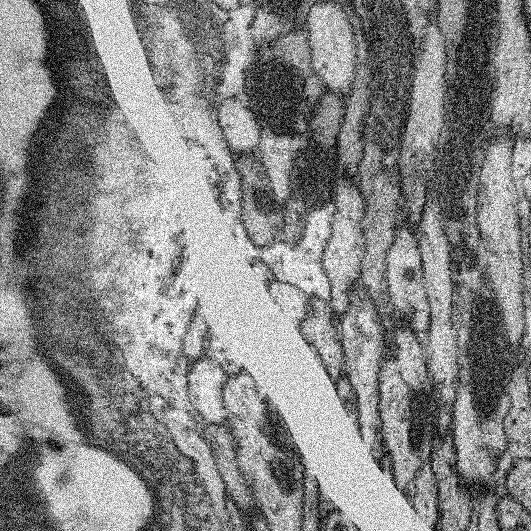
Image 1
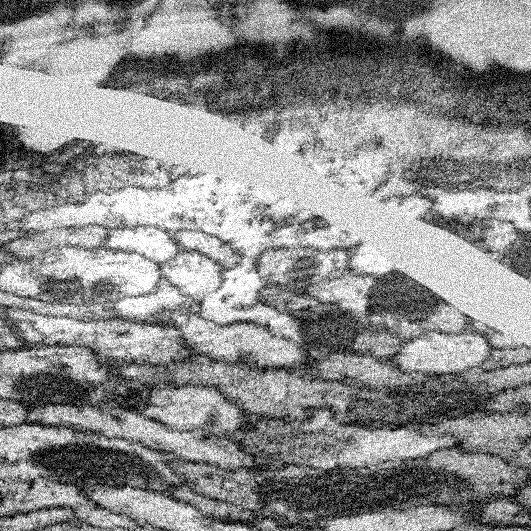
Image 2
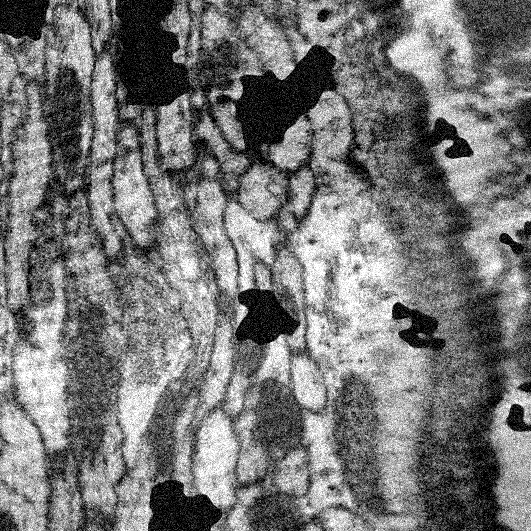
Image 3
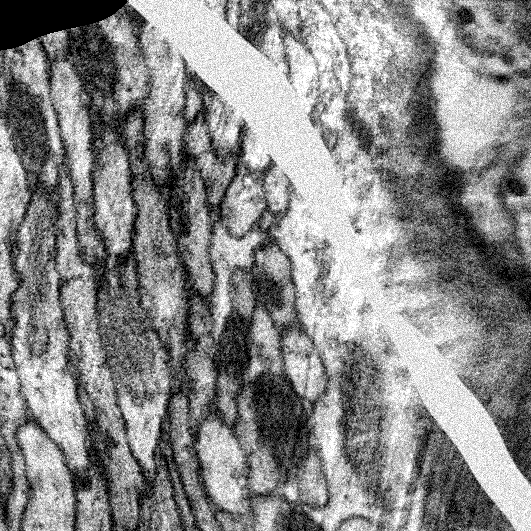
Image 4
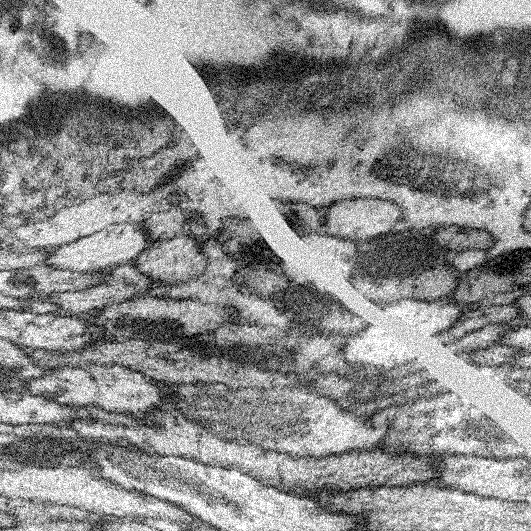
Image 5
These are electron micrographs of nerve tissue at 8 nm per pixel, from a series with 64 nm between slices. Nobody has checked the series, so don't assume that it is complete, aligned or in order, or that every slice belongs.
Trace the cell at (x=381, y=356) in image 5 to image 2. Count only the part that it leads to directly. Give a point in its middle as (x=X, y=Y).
(x=434, y=353)

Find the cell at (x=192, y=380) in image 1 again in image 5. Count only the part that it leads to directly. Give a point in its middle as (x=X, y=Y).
(x=110, y=248)

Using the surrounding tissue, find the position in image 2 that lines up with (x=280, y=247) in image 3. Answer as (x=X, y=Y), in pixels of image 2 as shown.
(x=241, y=269)

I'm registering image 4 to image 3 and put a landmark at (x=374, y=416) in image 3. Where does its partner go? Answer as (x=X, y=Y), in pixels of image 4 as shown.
(x=378, y=406)

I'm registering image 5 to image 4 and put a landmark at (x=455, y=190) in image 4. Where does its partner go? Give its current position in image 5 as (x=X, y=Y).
(x=298, y=59)

